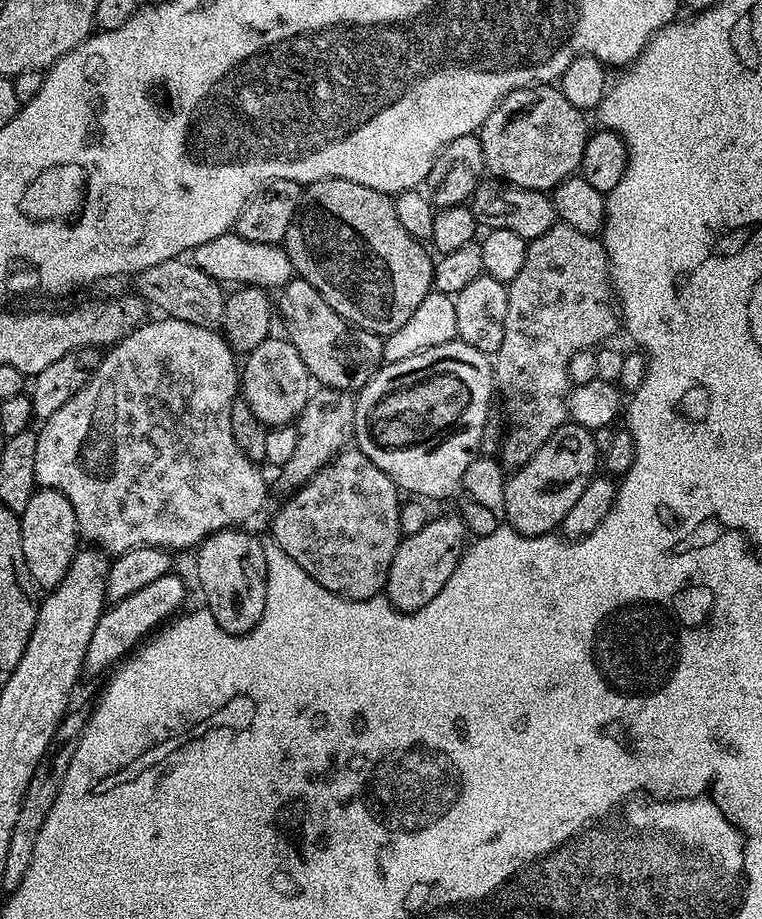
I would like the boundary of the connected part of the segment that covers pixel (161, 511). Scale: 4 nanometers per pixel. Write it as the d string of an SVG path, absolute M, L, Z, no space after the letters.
M171 318L149 319L135 328L129 336L125 336L107 349L99 366L93 369L87 384L82 390L63 404L57 413L43 421L37 431L38 447L35 451L34 474L37 485L42 488L58 489L74 506L76 526L81 537L84 536L89 545L95 546L105 554L119 554L127 548L138 546L154 546L155 548L195 549L210 534L220 532L224 528L247 525L251 516L260 512L264 499L268 496L268 488L264 485L264 476L260 473L261 465L246 458L246 454L234 442L234 434L230 431L230 410L233 400L237 399L238 389L242 384L242 376L238 371L238 356L233 352L228 341L217 329L194 326L190 322L182 322Z

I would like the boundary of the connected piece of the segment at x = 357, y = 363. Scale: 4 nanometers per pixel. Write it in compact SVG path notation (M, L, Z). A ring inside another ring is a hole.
M293 278L279 289L278 296L278 316L284 319L283 335L292 343L294 350L298 350L302 362L306 362L309 377L317 385L343 392L355 393L364 388L368 379L381 367L383 339L339 316L334 306L330 306L330 302L310 286L310 282Z

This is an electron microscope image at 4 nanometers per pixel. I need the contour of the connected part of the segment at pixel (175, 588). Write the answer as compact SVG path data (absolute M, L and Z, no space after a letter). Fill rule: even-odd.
M170 571L162 578L157 578L155 582L146 582L142 590L134 590L130 598L122 598L111 606L105 607L104 612L98 618L98 626L94 626L90 647L86 650L84 672L87 675L96 676L104 671L107 673L113 665L123 661L149 633L157 629L164 622L162 621L164 618L168 620L176 614L174 612L183 604L184 595L188 592L183 578L176 575L175 571Z

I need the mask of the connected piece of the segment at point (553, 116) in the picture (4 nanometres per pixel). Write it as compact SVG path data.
M534 84L531 88L519 88L506 94L506 98L500 100L500 105L492 111L490 118L486 118L478 133L482 142L485 169L503 183L551 193L553 188L579 169L582 150L586 150L590 135L590 127L584 121L584 116L585 113L570 106L566 94L562 94L559 87L552 84Z

